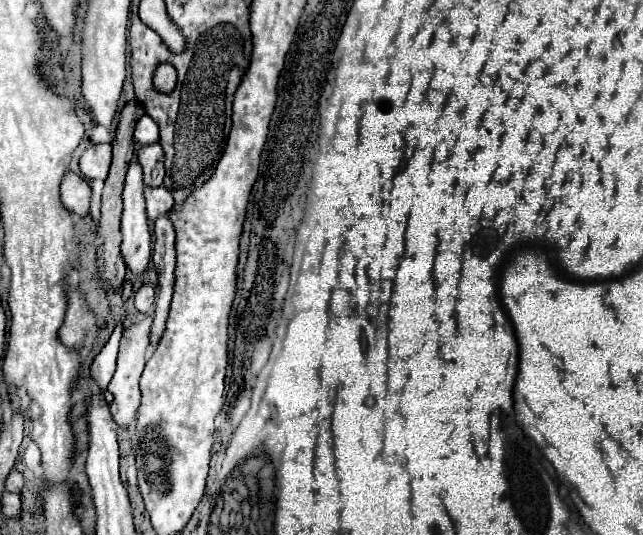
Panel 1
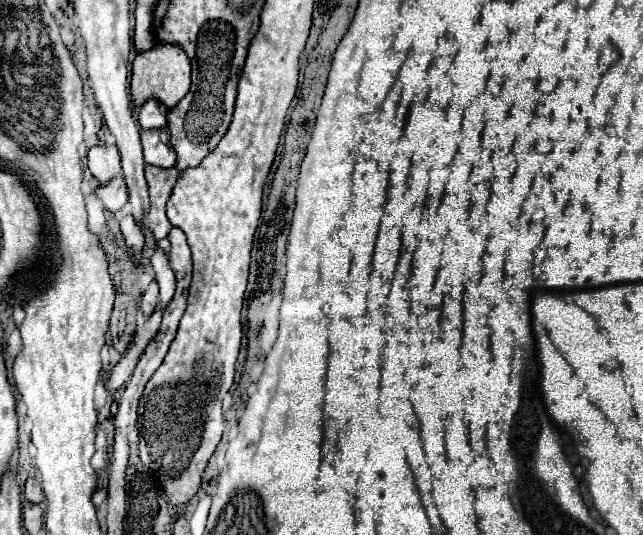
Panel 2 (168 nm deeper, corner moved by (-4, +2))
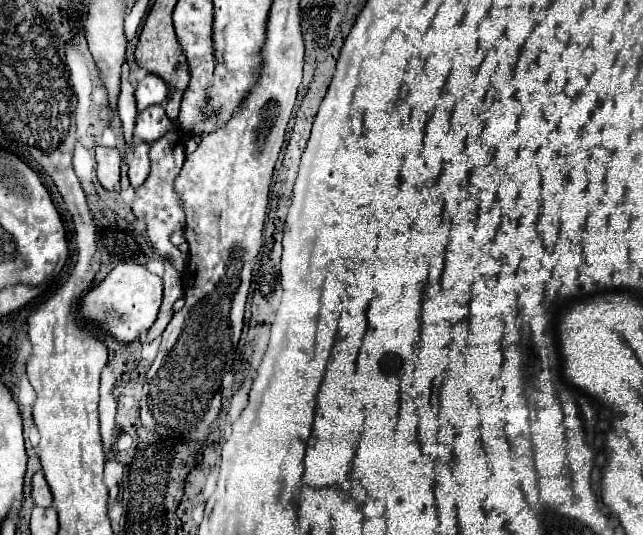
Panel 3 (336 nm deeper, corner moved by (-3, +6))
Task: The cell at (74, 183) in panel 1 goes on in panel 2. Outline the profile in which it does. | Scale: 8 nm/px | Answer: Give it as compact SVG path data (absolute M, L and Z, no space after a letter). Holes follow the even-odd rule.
M115 177L107 185L97 187L95 195L101 199L101 203L105 205L105 209L109 209L111 213L119 211L127 203L127 187L125 187L123 177Z

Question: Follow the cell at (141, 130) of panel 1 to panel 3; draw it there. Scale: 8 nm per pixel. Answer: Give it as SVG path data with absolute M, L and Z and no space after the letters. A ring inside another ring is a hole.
M148 73L142 81L138 81L136 89L134 89L134 97L136 97L136 107L138 111L150 107L150 105L160 105L166 101L166 93L168 93L168 85L164 83L162 77Z

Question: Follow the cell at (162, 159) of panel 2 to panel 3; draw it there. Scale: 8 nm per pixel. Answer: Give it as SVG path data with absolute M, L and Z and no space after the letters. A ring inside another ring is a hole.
M150 105L144 111L138 111L136 115L136 127L134 127L134 137L136 141L146 141L152 143L158 137L162 137L166 131L172 131L176 125L170 121L164 113L162 105Z

